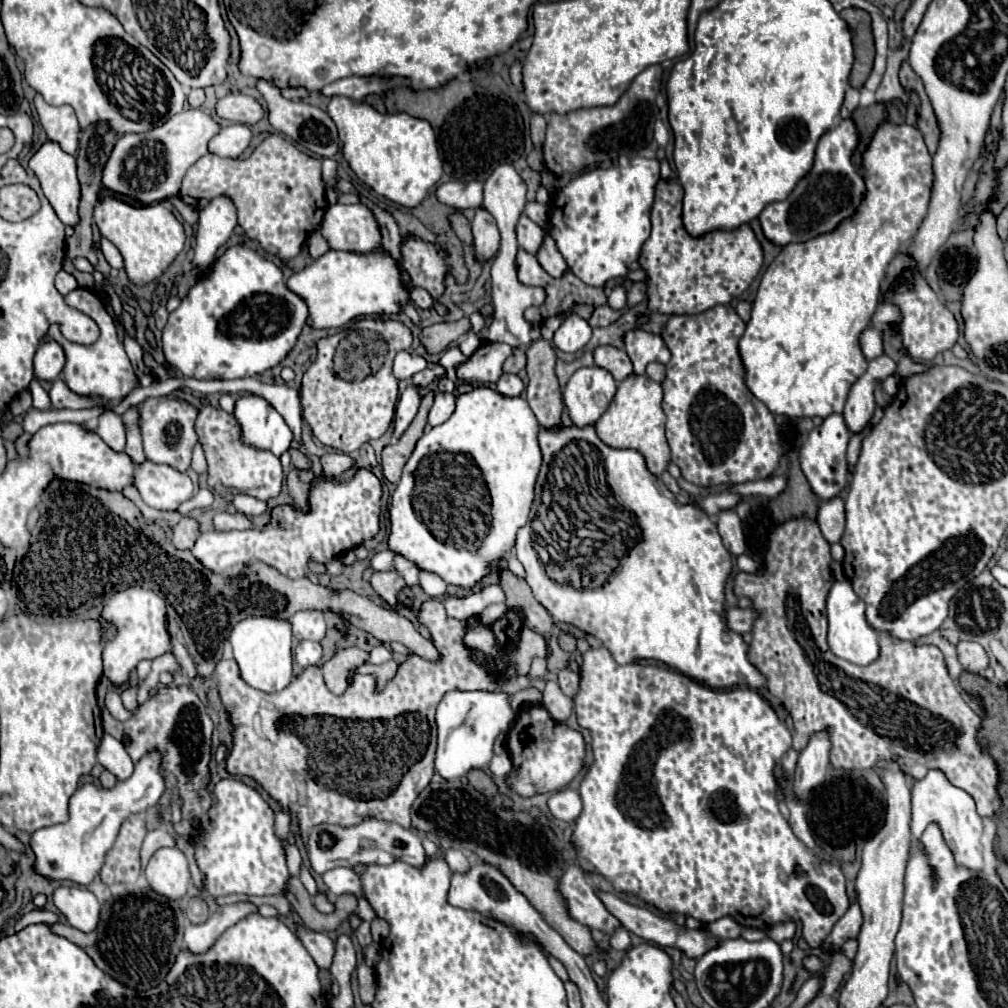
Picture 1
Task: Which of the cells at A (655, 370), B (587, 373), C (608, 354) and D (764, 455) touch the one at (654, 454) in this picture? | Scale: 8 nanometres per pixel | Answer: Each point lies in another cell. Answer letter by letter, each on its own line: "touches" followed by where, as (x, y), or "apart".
A: touches (652, 379)
B: touches (610, 402)
C: touches (626, 377)
D: touches (665, 422)

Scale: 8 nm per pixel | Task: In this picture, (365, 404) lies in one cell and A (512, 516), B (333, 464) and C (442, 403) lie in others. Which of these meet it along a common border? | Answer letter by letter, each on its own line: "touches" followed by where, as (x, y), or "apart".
A: apart
B: touches (338, 451)
C: apart

